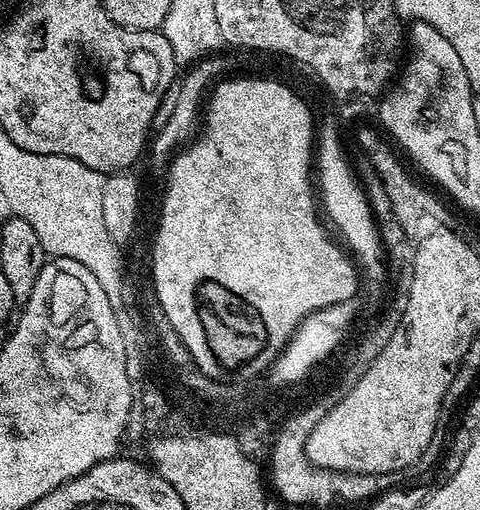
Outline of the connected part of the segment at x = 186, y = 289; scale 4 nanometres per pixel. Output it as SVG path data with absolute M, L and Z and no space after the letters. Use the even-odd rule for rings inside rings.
M227 78L217 81L207 95L202 110L200 138L199 134L193 137L171 159L168 191L164 194L164 207L160 210L160 231L156 234L156 247L152 250L152 278L156 281L156 298L164 309L163 321L184 334L184 342L188 342L192 354L196 354L204 366L217 362L223 366L244 366L244 370L260 370L260 366L268 363L268 358L280 355L305 318L316 310L357 297L356 270L352 267L353 259L347 253L344 255L334 243L328 242L327 234L320 233L319 220L312 218L314 126L312 130L312 114L307 104L290 87L272 78Z

